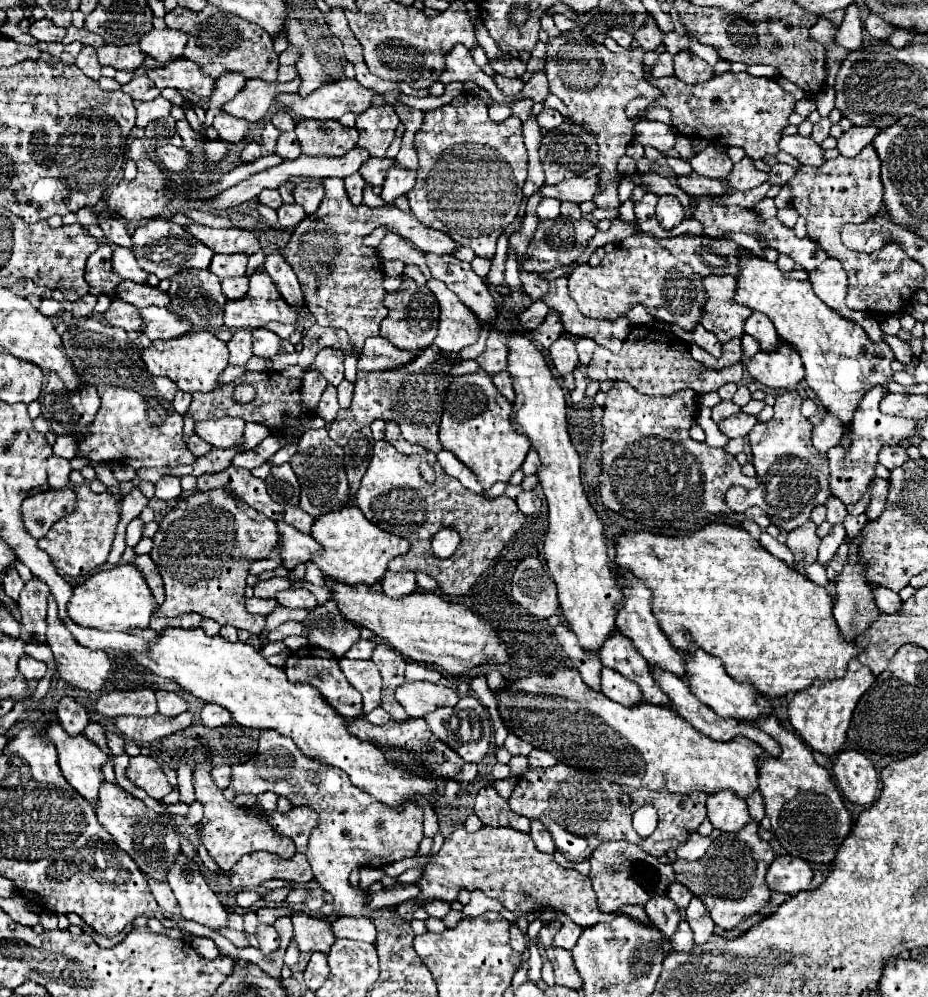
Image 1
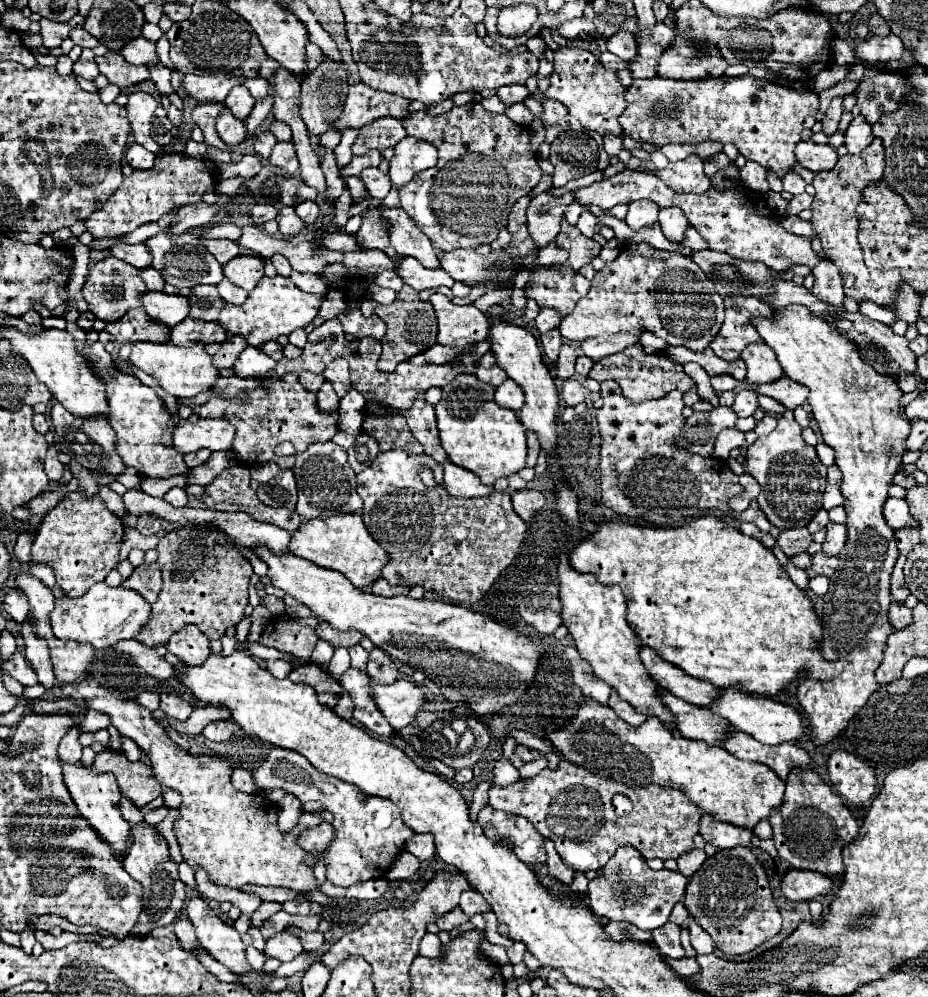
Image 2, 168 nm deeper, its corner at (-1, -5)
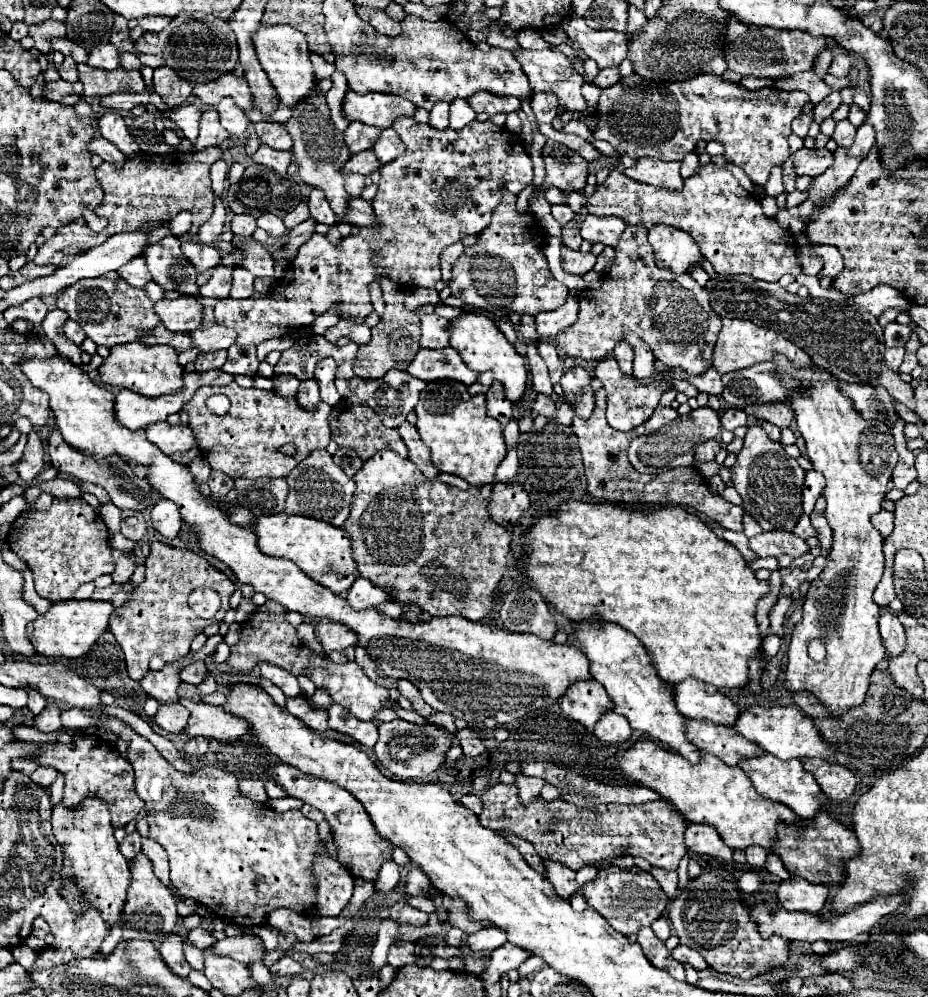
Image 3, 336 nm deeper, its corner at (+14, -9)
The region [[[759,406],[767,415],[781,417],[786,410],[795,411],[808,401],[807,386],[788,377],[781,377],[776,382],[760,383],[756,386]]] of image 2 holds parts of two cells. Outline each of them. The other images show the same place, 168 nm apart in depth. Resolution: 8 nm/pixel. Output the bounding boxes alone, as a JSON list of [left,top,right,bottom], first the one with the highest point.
[[756,377,810,411],[758,395,786,417]]

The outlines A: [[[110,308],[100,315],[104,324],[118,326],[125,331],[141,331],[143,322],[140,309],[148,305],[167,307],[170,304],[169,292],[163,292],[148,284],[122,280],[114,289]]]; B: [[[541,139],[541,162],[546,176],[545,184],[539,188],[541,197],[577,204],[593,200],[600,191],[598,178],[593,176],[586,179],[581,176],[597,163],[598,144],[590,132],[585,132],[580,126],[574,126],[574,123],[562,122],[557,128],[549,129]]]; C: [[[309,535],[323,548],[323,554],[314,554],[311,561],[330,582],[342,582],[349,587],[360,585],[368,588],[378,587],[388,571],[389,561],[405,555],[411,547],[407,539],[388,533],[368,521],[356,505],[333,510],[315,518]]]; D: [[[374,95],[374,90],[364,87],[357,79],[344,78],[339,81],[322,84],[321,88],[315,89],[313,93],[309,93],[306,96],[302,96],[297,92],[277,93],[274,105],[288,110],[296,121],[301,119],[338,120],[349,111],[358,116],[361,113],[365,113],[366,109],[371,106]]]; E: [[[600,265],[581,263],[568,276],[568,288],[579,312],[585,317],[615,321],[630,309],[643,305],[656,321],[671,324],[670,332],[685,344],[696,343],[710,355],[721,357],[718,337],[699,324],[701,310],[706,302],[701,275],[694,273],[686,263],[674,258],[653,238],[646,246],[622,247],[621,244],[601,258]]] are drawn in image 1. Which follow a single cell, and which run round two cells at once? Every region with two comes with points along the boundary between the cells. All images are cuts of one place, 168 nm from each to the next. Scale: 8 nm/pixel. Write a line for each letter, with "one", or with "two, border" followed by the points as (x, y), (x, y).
A: two, border (112, 298), (117, 297), (125, 302), (130, 302), (138, 310)
B: two, border (580, 176), (564, 179), (555, 185), (545, 184)
C: one
D: one
E: two, border (671, 324), (676, 323), (688, 331), (698, 324)

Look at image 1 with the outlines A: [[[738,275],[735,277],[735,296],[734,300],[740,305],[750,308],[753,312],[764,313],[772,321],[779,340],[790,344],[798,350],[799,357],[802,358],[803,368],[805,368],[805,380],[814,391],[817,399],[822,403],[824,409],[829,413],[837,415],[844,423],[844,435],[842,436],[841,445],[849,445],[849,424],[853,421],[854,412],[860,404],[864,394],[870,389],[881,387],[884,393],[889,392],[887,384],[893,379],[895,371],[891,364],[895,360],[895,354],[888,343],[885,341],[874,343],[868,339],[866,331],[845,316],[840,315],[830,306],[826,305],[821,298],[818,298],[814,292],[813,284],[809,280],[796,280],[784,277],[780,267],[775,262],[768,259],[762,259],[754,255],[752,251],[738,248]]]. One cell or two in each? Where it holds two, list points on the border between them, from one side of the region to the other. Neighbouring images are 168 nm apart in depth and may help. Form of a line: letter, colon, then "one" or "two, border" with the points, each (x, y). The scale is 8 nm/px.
A: one

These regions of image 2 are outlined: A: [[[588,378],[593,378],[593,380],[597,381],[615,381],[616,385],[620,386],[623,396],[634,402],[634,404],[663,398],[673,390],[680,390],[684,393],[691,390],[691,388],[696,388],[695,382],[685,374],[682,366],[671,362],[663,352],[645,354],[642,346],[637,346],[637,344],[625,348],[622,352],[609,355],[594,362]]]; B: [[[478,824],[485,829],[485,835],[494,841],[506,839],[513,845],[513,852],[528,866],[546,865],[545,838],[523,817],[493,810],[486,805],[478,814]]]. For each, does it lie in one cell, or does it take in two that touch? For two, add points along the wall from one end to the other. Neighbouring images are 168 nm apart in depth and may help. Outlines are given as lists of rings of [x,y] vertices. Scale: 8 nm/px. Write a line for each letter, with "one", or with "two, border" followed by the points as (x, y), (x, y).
A: one
B: one

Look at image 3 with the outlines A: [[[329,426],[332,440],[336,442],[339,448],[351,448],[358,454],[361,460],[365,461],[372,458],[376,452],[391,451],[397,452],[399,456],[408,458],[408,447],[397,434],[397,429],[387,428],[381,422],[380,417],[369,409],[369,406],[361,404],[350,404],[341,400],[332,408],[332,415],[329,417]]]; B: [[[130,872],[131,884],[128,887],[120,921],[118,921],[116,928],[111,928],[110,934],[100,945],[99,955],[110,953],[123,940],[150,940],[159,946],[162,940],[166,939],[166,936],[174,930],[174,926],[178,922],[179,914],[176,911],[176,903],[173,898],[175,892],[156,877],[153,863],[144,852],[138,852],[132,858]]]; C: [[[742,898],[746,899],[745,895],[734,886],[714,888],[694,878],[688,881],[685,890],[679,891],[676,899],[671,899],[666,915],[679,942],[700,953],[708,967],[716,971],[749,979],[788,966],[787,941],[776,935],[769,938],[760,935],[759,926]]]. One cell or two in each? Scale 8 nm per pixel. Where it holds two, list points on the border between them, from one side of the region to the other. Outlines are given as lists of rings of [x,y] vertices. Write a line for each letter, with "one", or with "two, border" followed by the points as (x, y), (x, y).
A: one
B: one
C: one

